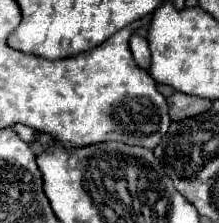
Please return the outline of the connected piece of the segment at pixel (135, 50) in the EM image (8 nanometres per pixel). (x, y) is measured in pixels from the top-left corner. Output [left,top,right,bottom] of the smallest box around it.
[130,33,151,70]

